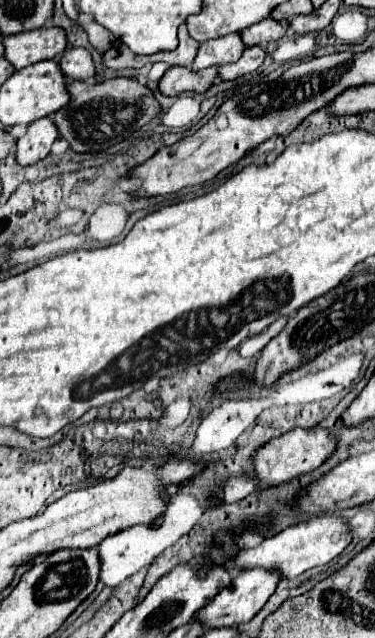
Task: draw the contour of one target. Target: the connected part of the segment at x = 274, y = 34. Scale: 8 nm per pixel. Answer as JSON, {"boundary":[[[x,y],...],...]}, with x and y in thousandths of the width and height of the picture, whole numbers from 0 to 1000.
{"boundary":[[[715,27],[688,39],[651,45],[640,58],[656,74],[672,74],[672,71],[709,71],[720,64],[741,64],[747,58],[763,55],[763,49],[768,49],[768,33],[731,33]]]}

